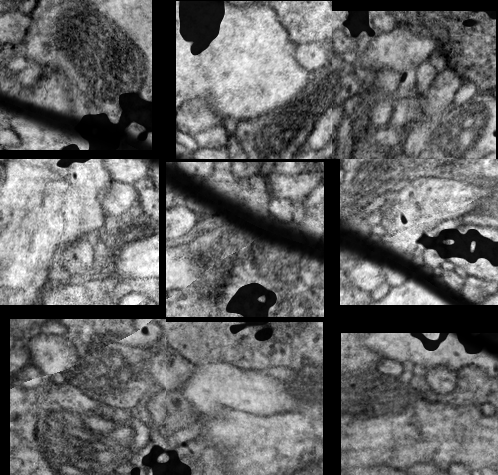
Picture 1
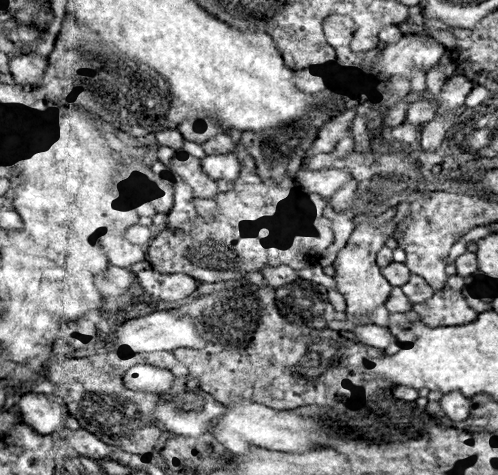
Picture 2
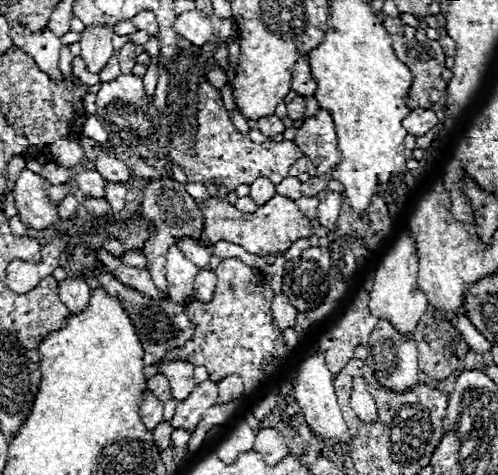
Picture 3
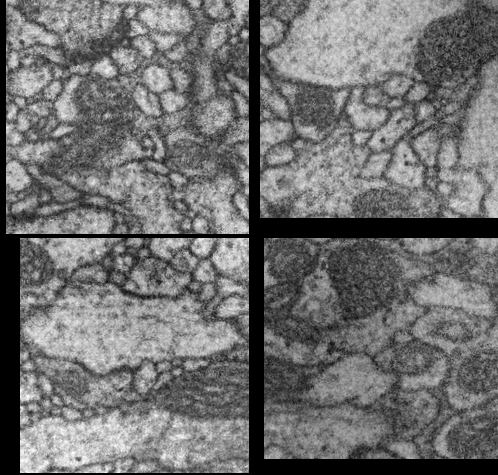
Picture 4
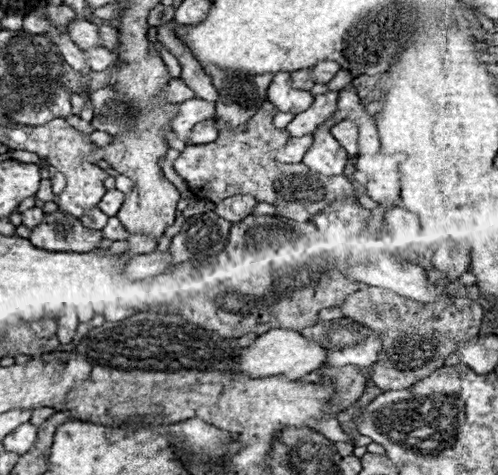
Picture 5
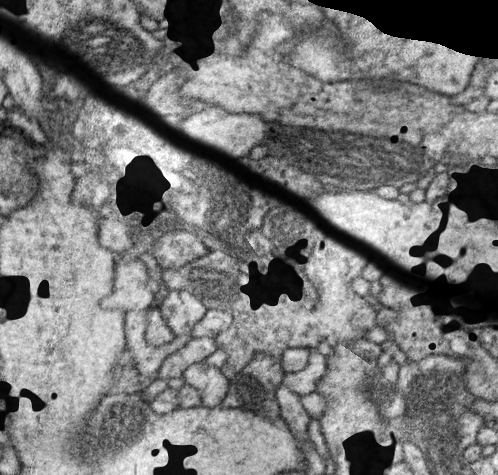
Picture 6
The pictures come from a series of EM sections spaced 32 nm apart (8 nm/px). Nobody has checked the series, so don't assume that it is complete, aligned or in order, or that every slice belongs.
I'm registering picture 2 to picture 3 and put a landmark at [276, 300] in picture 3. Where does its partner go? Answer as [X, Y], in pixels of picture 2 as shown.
[288, 270]

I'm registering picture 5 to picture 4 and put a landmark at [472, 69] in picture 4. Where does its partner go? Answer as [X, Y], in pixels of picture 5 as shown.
[397, 58]

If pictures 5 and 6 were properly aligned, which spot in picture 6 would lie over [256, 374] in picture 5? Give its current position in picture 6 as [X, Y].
[256, 117]

